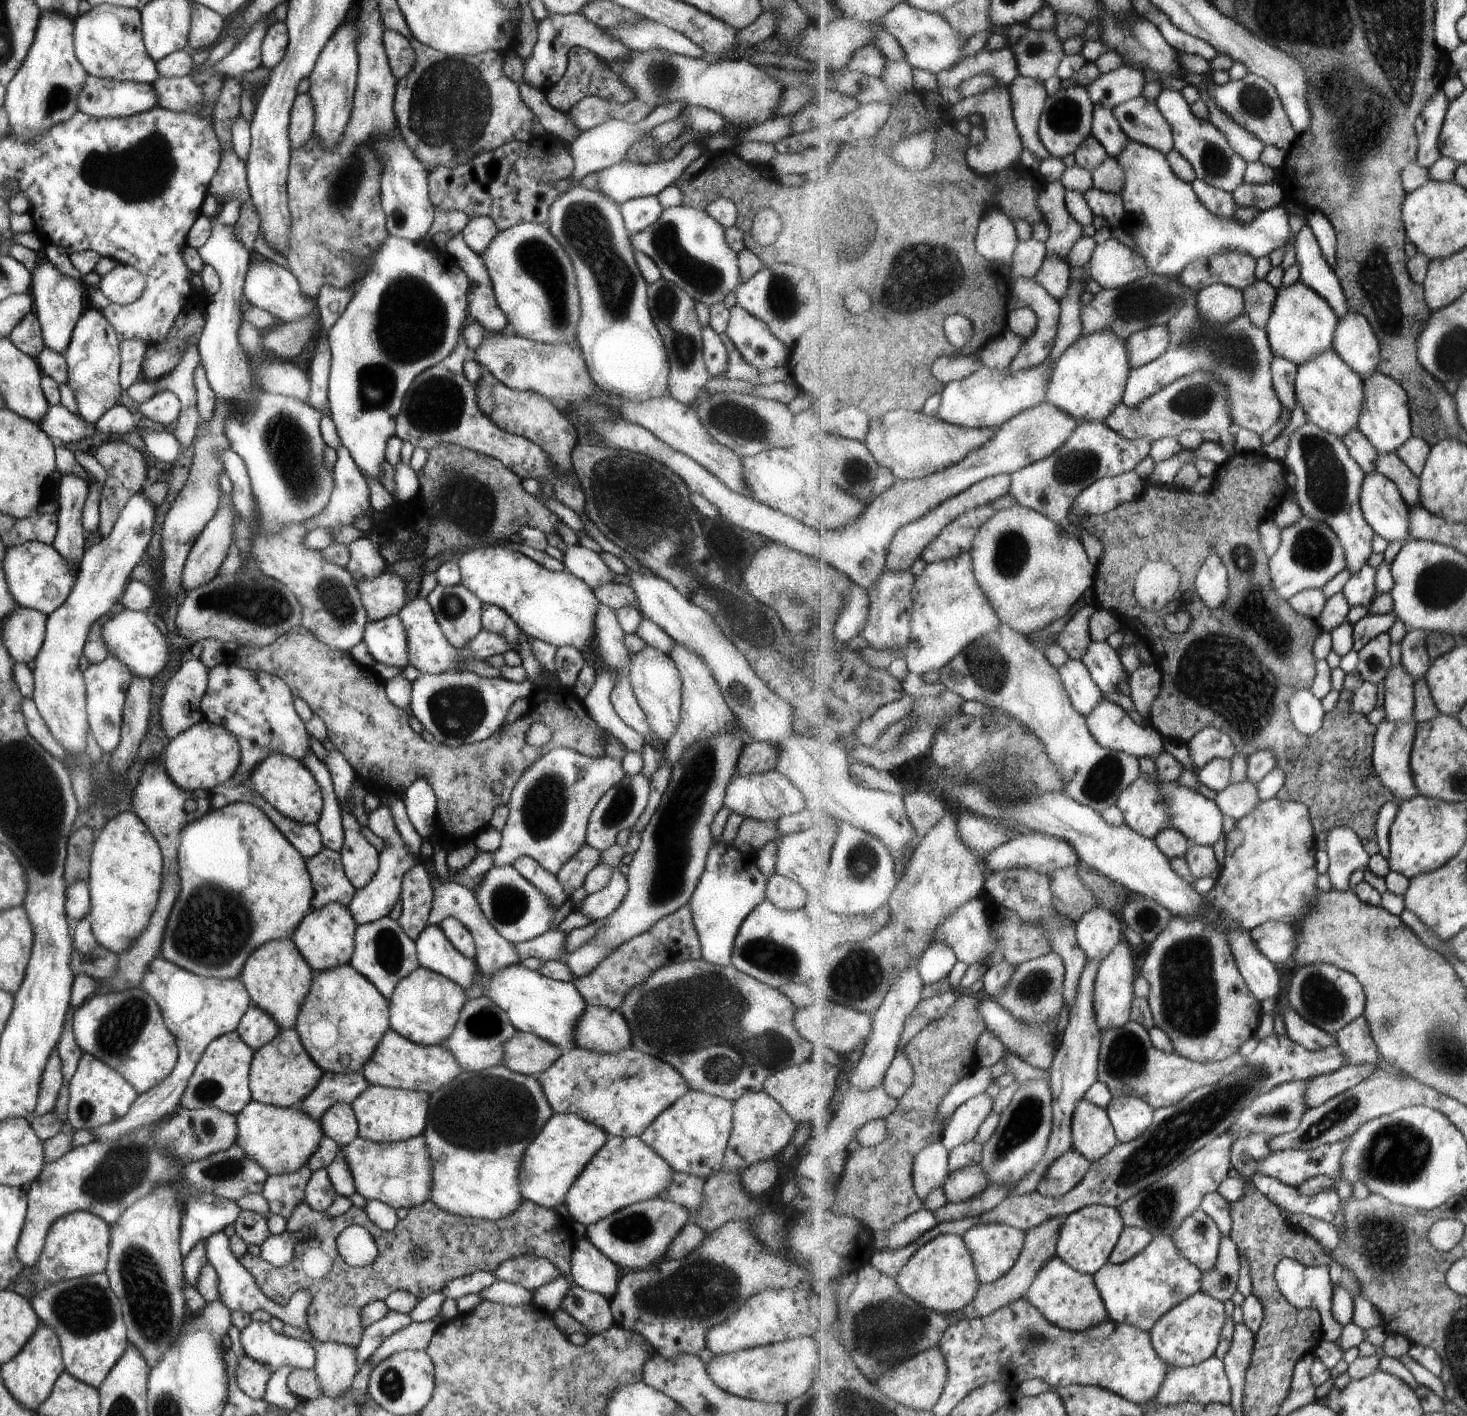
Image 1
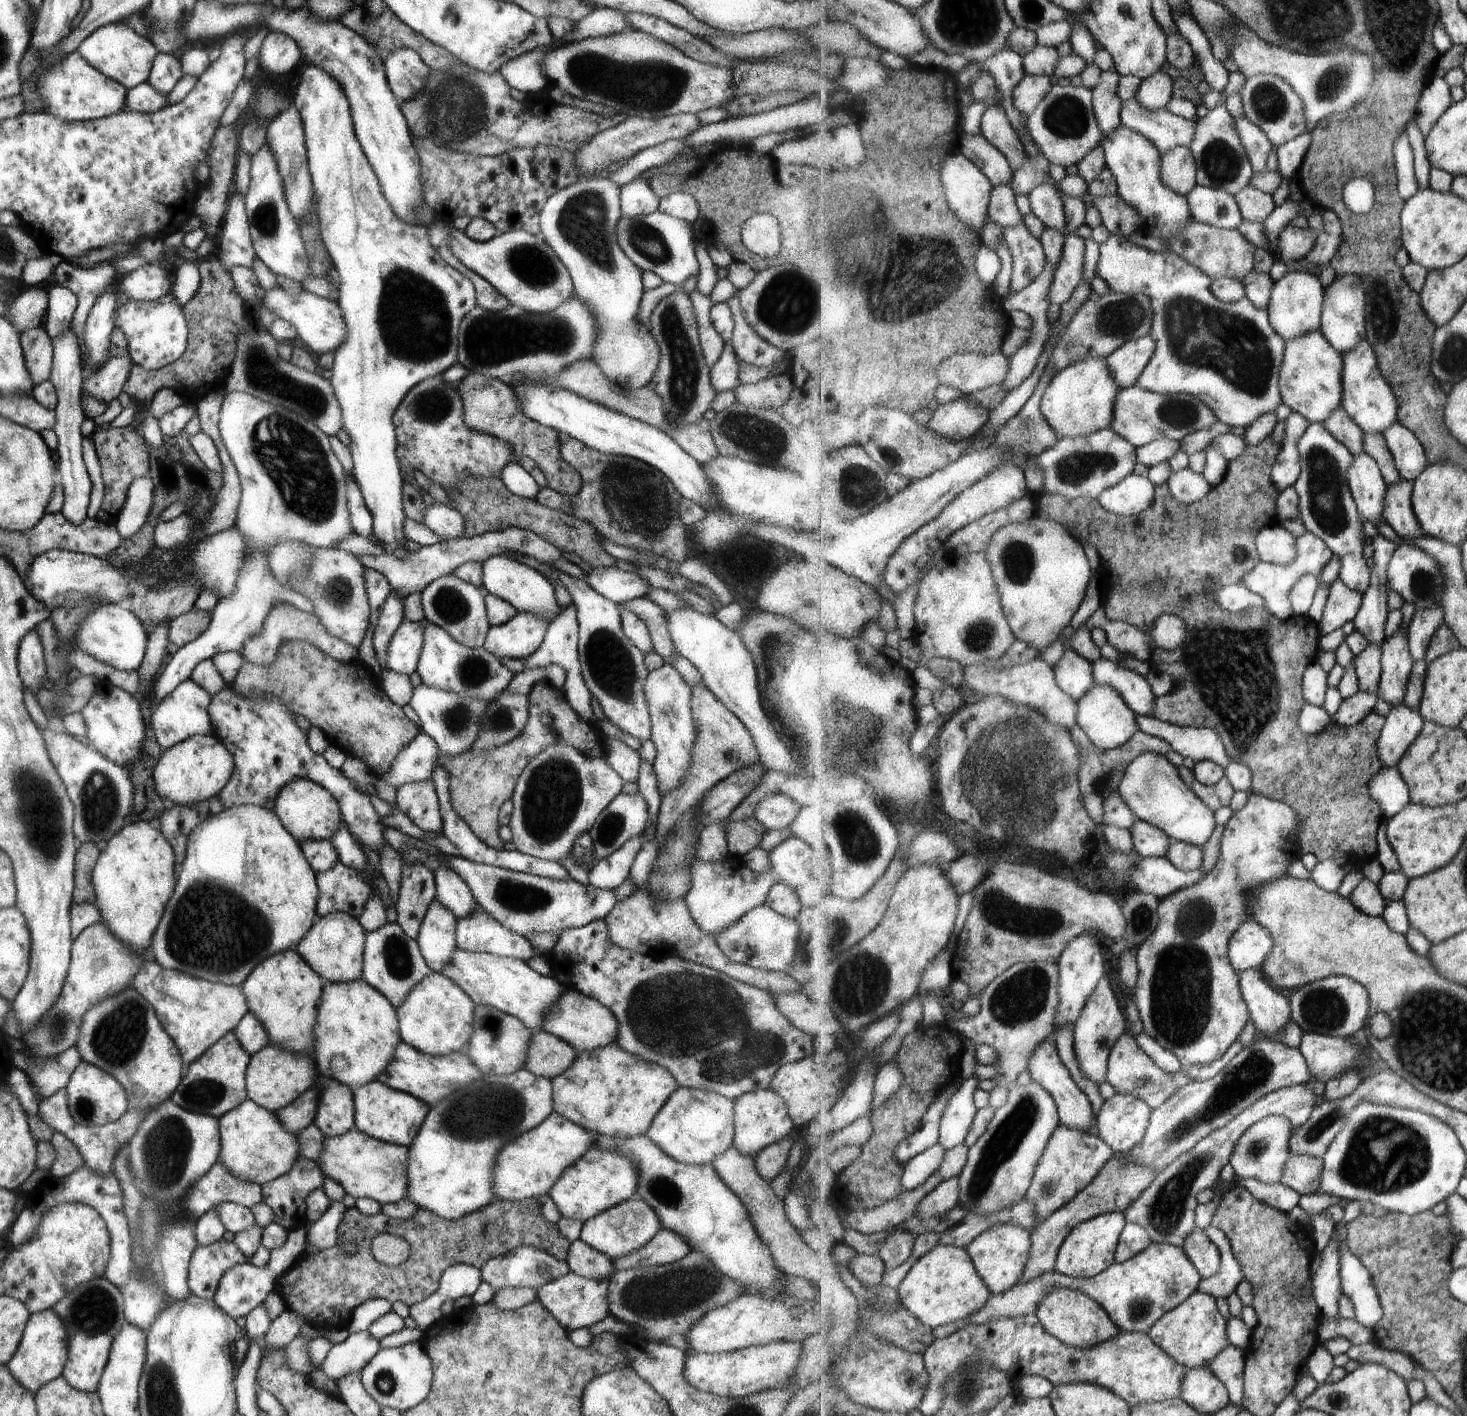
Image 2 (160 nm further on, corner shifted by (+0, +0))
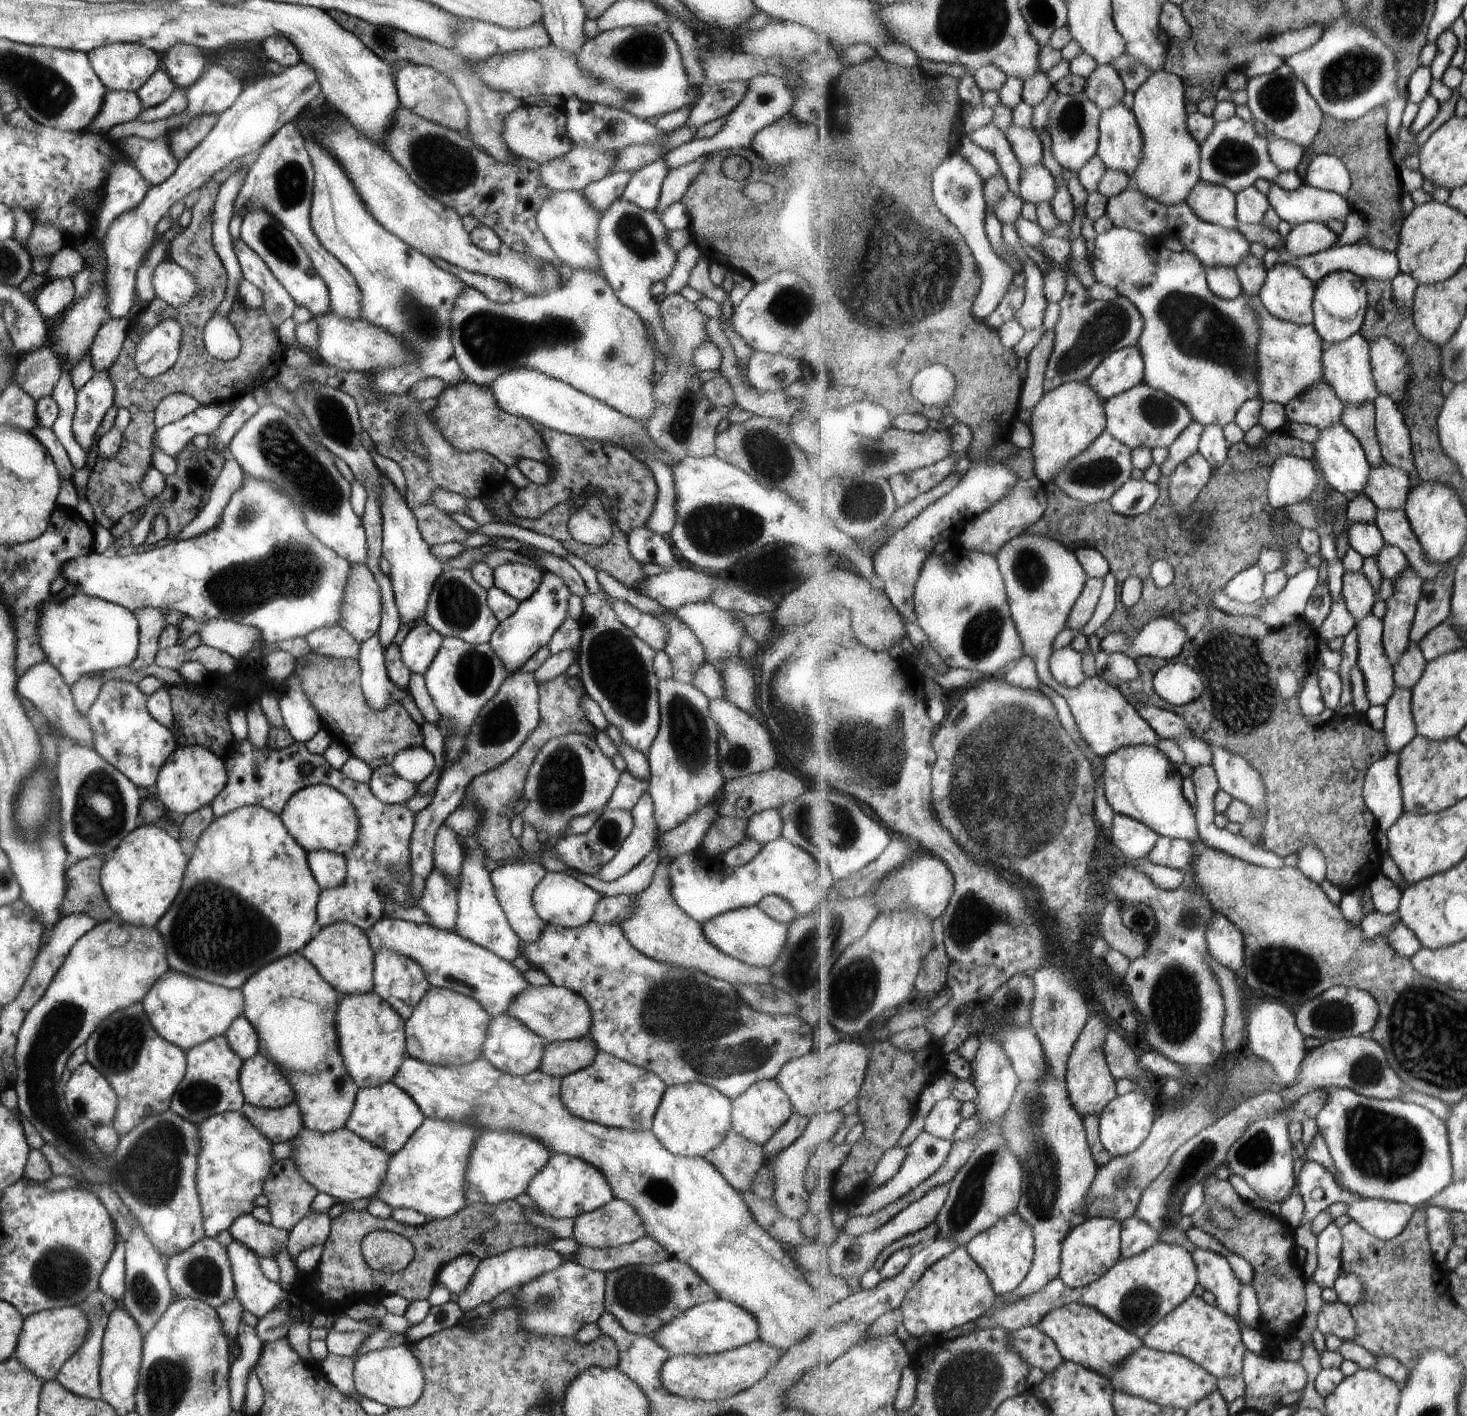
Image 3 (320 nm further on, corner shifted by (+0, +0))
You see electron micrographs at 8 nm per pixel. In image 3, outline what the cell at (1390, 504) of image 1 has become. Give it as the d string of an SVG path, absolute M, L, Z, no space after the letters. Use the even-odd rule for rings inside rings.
M1344 423L1334 424L1319 429L1318 439L1314 444L1315 466L1318 465L1325 480L1332 488L1341 491L1348 502L1366 491L1367 481L1370 479L1372 464L1367 458L1366 451L1359 439L1345 426Z

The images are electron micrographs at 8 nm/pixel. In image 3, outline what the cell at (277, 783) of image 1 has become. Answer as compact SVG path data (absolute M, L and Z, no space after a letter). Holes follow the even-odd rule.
M317 783L295 791L284 804L279 818L295 842L306 851L331 851L345 856L358 839L358 816L341 791Z

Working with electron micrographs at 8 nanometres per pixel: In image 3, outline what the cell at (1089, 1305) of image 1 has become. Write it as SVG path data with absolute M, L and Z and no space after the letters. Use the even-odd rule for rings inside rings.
M1070 1304L1051 1311L1039 1327L1055 1341L1065 1361L1079 1363L1109 1380L1114 1378L1118 1368L1130 1355L1144 1345L1135 1333L1107 1318L1102 1312L1080 1304Z

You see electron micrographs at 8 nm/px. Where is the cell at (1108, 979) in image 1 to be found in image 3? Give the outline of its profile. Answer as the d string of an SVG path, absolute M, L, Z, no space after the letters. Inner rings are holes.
M1092 1014L1075 1043L1074 1051L1071 1053L1066 1081L1070 1090L1070 1099L1075 1110L1082 1116L1082 1119L1089 1119L1093 1115L1100 1118L1103 1111L1110 1106L1110 1102L1118 1097L1115 1077L1111 1074L1105 1055L1102 1051L1104 1036L1108 1031L1107 1024L1102 1014Z

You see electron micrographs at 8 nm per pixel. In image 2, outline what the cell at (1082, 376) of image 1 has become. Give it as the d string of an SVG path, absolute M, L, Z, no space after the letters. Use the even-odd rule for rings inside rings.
M1090 358L1073 363L1052 378L1042 399L1041 410L1059 439L1086 437L1112 428L1120 390L1106 359Z

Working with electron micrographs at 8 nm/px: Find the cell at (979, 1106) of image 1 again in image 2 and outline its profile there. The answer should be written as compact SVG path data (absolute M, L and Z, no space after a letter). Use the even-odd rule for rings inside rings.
M977 1075L963 1079L958 1091L949 1099L940 1120L940 1143L946 1150L963 1145L977 1114L973 1094L980 1079Z

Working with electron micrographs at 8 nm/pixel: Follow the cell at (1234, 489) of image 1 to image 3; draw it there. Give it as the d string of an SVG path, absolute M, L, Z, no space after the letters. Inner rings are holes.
M1285 430L1270 432L1269 438L1266 438L1261 447L1248 445L1244 440L1231 444L1227 460L1213 471L1211 480L1195 499L1194 509L1204 512L1202 523L1206 528L1204 534L1199 537L1189 535L1182 529L1182 518L1179 513L1174 512L1169 498L1169 476L1162 477L1158 482L1160 497L1153 508L1145 514L1132 518L1116 513L1111 501L1084 503L1069 496L1057 483L1047 483L1045 487L1049 508L1039 522L1026 528L1025 533L1061 541L1074 551L1079 547L1097 549L1108 560L1110 572L1118 580L1118 588L1129 576L1138 576L1144 582L1141 600L1131 608L1118 602L1113 616L1096 632L1096 635L1105 640L1107 635L1121 631L1129 639L1136 639L1147 624L1163 616L1172 618L1183 626L1187 633L1187 642L1183 646L1183 652L1173 660L1151 656L1137 657L1133 660L1135 676L1131 681L1123 683L1121 692L1137 708L1152 704L1154 707L1177 713L1185 719L1187 726L1197 737L1208 743L1217 743L1228 748L1256 768L1263 777L1268 800L1268 815L1261 846L1283 858L1303 850L1305 846L1321 849L1327 863L1326 878L1344 893L1349 893L1357 890L1360 884L1367 886L1366 884L1381 870L1383 852L1378 844L1379 828L1375 815L1363 798L1363 789L1371 765L1387 756L1389 752L1387 737L1369 722L1365 713L1346 717L1339 717L1336 714L1324 726L1313 725L1304 719L1300 711L1300 690L1307 675L1315 670L1321 641L1317 631L1308 621L1303 618L1287 620L1280 629L1275 630L1258 618L1257 620L1233 618L1233 615L1222 613L1213 604L1215 596L1223 592L1224 586L1231 579L1257 565L1263 551L1278 546L1279 542L1270 529L1271 515L1275 515L1283 524L1287 524L1287 534L1289 534L1287 548L1289 550L1293 546L1297 548L1303 528L1283 508L1275 510L1268 492L1271 471L1279 457L1285 455L1313 460L1314 446L1301 438L1291 437ZM1157 560L1166 560L1175 568L1175 582L1168 587L1161 588L1152 582L1150 570ZM1171 662L1185 662L1193 666L1207 686L1205 694L1189 706L1172 705L1163 700L1154 689L1156 674ZM1237 670L1239 676L1235 678ZM1339 731L1341 732L1340 756L1335 752L1337 746L1333 744L1339 738ZM1361 873L1364 874L1363 879L1358 881L1358 875Z

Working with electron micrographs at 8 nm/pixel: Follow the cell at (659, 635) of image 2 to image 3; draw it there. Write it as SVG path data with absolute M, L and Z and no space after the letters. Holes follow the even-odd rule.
M668 612L660 613L657 617L668 628L668 641L663 652L670 656L672 678L683 684L690 684L694 674L705 663L704 648L693 631Z

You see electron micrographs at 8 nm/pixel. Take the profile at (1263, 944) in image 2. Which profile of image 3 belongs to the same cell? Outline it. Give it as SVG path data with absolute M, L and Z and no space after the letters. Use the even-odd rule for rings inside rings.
M1215 914L1206 930L1210 956L1232 971L1244 968L1246 940L1229 918Z

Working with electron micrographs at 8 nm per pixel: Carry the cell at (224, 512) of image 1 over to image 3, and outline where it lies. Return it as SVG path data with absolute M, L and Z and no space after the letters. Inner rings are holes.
M143 607L135 609L132 613L135 620L138 622L138 647L135 658L128 664L133 670L139 670L139 668L145 668L149 664L154 662L154 656L159 652L158 648L158 636L161 630L166 625L164 622L164 610L154 609L153 607Z

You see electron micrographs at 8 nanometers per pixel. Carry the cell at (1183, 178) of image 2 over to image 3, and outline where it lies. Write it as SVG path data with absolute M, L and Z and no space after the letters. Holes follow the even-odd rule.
M1167 69L1154 72L1141 85L1141 88L1134 92L1132 111L1143 131L1144 140L1143 156L1132 176L1133 186L1143 194L1162 202L1168 207L1185 203L1195 185L1202 179L1200 177L1202 150L1201 145L1196 141L1196 138L1193 138L1192 132L1188 127L1186 86L1183 79Z

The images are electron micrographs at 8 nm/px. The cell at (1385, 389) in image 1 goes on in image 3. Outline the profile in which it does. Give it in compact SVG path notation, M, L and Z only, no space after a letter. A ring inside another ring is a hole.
M1357 333L1341 342L1323 341L1323 372L1324 380L1327 381L1337 396L1347 405L1360 405L1374 400L1380 395L1372 373L1370 363L1370 346L1366 338Z

